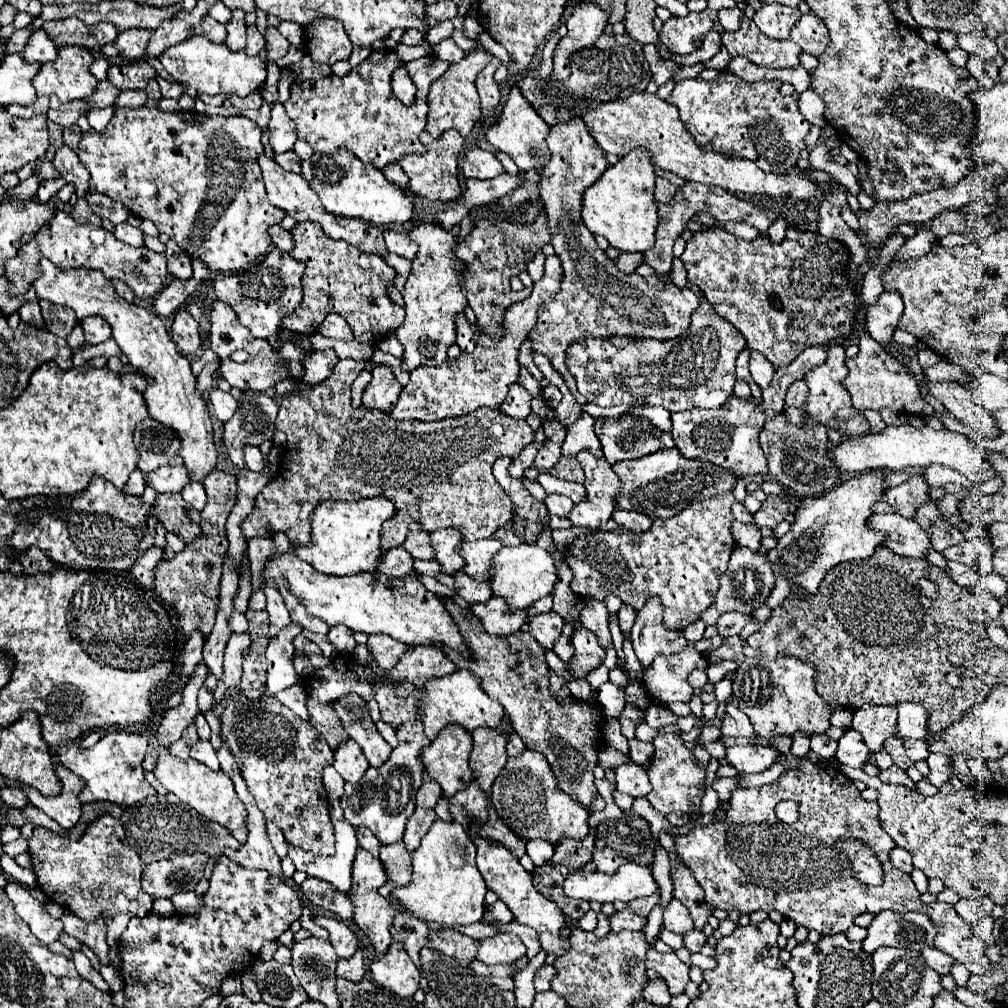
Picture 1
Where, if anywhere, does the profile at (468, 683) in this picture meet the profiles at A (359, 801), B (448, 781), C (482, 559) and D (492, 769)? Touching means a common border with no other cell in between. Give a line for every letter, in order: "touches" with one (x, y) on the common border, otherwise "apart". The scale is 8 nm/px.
A: touches (423, 731)
B: touches (448, 725)
C: apart
D: touches (487, 727)

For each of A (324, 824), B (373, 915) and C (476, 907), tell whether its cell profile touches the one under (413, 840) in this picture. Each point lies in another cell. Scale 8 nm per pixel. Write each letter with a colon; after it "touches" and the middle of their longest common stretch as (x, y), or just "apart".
A: apart
B: apart
C: touches (424, 835)

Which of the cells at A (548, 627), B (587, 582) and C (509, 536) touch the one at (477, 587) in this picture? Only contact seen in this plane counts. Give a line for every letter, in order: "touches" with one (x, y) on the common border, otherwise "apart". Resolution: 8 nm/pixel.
A: apart
B: apart
C: apart

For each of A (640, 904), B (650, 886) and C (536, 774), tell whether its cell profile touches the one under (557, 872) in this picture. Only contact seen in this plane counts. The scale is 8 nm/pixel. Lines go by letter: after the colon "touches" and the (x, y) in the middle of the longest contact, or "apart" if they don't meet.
A: apart
B: touches (568, 895)
C: touches (571, 837)

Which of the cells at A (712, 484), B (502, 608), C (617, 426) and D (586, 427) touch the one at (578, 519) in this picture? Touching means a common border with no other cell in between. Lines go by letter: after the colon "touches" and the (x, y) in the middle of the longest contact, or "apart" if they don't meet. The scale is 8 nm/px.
A: touches (620, 487)
B: apart
C: touches (607, 460)
D: touches (590, 452)

